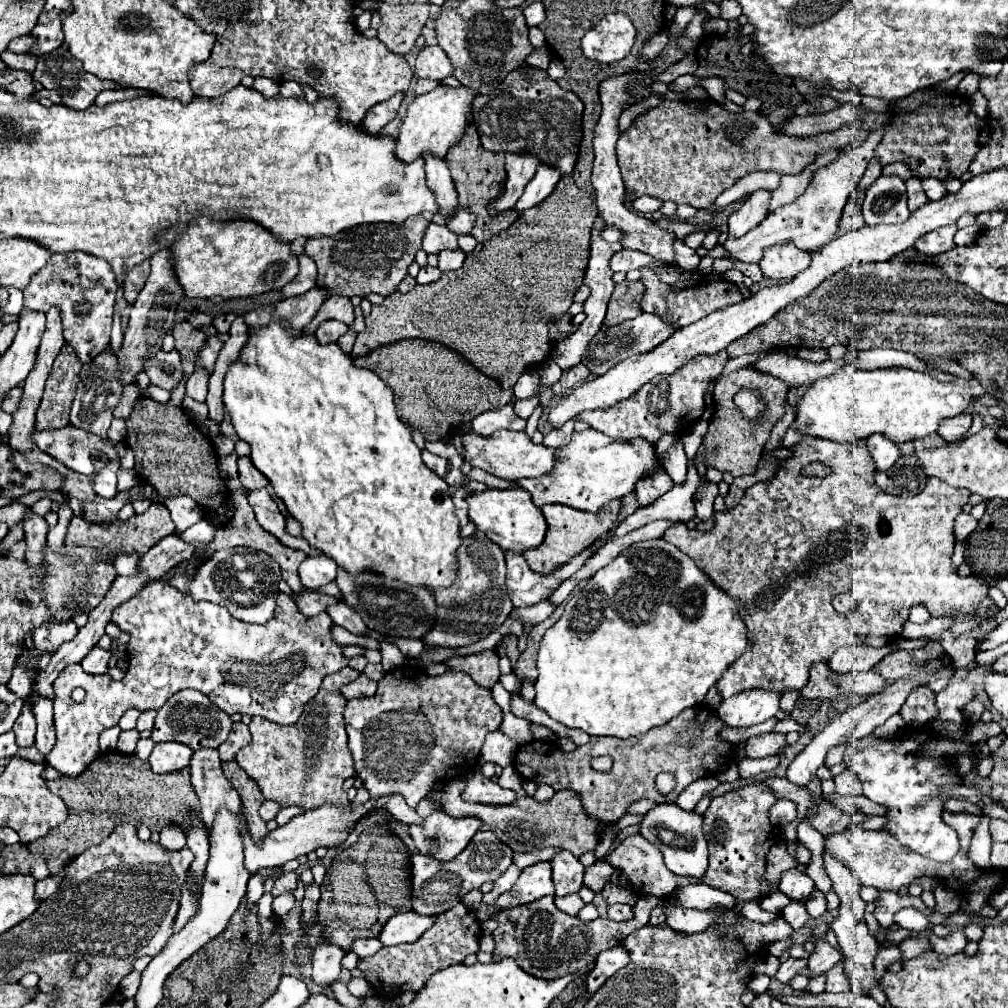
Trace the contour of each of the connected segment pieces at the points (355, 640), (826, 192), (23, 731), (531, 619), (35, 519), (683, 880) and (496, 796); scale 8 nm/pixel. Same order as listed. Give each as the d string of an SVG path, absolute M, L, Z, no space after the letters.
M335 624L332 626L332 637L338 644L341 646L345 645L359 645L362 648L372 648L372 650L380 650L380 644L376 642L376 640L370 640L370 637L366 636L357 636L351 634L346 629L336 626Z
M882 128L870 132L870 138L860 144L858 148L844 148L840 156L830 162L824 168L818 168L808 184L808 188L790 204L784 204L770 212L762 224L746 232L746 236L736 240L724 240L718 242L726 252L728 260L740 260L740 262L758 262L762 258L762 252L774 244L794 244L800 250L812 250L822 248L822 244L830 242L838 230L838 220L842 216L842 206L848 200L848 184L858 184L868 162L874 158L874 148L878 140L882 138Z
M24 706L20 718L14 724L14 732L16 732L16 744L20 748L28 748L34 744L34 714L30 708Z
M538 602L536 606L530 606L530 608L520 608L520 610L512 610L510 612L510 618L516 618L522 622L522 626L530 624L530 626L536 626L540 624L542 620L546 620L556 608L550 604L550 602Z
M30 507L30 514L26 515L24 530L24 540L28 546L28 560L32 564L40 564L40 552L46 546L46 534L48 534L48 524L44 517L32 514L33 511Z
M634 834L634 836L628 836L626 840L622 840L606 856L606 862L612 868L618 868L620 872L626 874L630 890L636 892L638 896L640 894L650 894L650 896L656 896L656 898L668 898L676 888L692 884L690 878L686 878L686 876L674 876L672 872L668 872L668 868L666 868L663 856L660 854L658 848L652 846L648 840L644 840L642 834Z
M472 772L462 790L462 798L480 804L512 804L516 794L512 790L500 788L494 780L482 776L482 772Z

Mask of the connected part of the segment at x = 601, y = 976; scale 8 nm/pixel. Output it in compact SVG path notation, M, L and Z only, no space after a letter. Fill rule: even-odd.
M614 946L606 952L600 952L600 956L596 958L594 970L586 978L586 990L594 994L604 984L604 980L608 980L614 972L618 972L626 964L628 964L628 956L622 946Z

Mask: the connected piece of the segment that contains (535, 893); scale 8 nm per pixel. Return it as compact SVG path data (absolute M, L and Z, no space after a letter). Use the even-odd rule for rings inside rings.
M550 862L534 864L526 870L522 870L518 882L508 892L498 896L498 900L494 902L494 908L496 910L508 910L508 908L514 908L514 906L534 902L542 896L554 896Z

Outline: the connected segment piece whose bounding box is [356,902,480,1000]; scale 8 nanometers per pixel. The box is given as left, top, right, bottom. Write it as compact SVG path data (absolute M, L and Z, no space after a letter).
M460 902L454 908L438 914L432 928L428 928L416 942L380 948L374 956L360 958L356 968L364 972L364 978L374 986L378 998L394 1000L402 992L418 992L418 988L422 988L422 984L436 970L462 962L468 954L476 954L478 940L480 924L476 920L476 912Z

